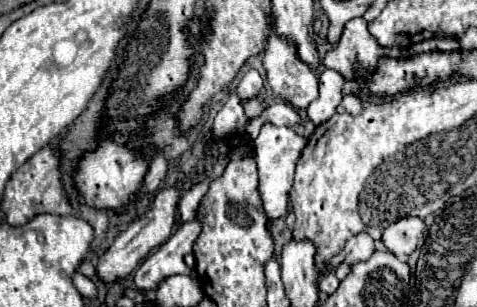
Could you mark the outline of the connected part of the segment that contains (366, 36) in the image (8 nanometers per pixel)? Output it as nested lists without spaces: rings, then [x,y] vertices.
[[[354,18],[344,26],[340,42],[326,52],[324,66],[338,70],[346,80],[352,80],[356,68],[374,68],[374,64],[382,56],[400,58],[406,56],[406,50],[396,46],[380,46],[368,32],[368,24],[364,22],[364,18]]]

